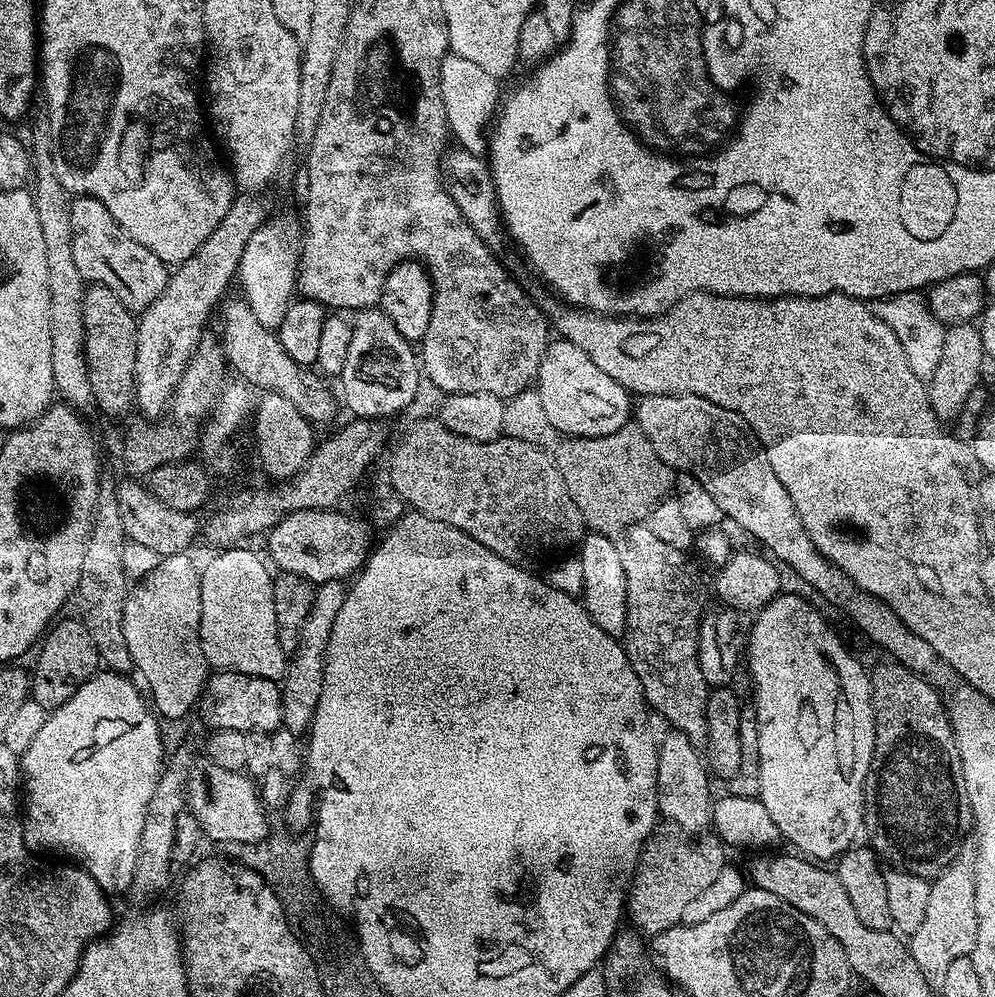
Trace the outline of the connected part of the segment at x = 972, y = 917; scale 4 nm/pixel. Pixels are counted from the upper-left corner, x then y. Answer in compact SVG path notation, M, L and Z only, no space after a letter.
M949 866L931 881L928 889L928 901L926 902L926 918L922 918L922 926L917 932L910 936L910 955L912 961L918 966L918 970L926 977L939 978L957 958L971 956L976 945L978 934L978 920L976 918L976 907L972 897L972 873L967 867L956 868Z

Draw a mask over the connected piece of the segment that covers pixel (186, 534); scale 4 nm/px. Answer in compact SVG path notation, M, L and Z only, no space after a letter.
M143 483L123 484L116 490L118 510L122 514L122 530L129 541L148 552L157 552L157 557L178 556L189 551L188 547L201 535L202 524L193 513L179 512L166 506L152 495Z

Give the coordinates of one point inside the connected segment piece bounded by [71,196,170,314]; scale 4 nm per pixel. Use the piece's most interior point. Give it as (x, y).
(106, 256)

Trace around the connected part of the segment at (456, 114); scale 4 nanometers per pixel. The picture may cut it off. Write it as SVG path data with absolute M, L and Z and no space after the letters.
M449 54L442 62L440 96L444 100L444 109L451 135L465 148L463 150L465 153L480 154L483 148L485 151L486 128L484 132L484 123L488 119L488 123L493 119L502 100L500 88L496 84L499 84L497 77L486 74L486 70L482 70L482 66L478 66L475 62L466 62L466 58Z

